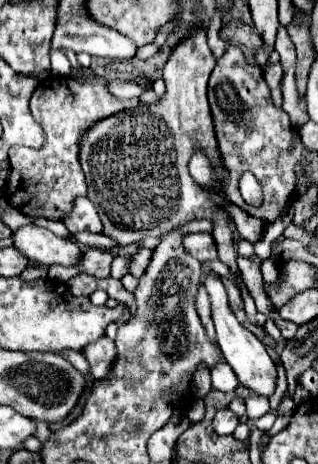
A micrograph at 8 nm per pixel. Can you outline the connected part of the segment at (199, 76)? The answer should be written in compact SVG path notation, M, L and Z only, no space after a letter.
M198 30L196 34L186 38L182 44L178 44L176 50L172 52L172 56L168 58L168 62L164 66L164 82L166 82L164 96L154 104L138 104L132 110L122 110L118 114L102 118L100 122L94 122L78 140L78 144L80 144L78 158L80 158L80 166L86 174L88 198L96 206L100 220L104 224L104 230L102 230L104 236L110 236L112 240L116 240L118 246L126 246L126 244L140 242L148 236L160 236L160 234L172 230L172 226L180 226L190 220L210 220L212 222L210 234L214 236L214 242L218 248L218 258L232 270L236 282L240 284L238 288L242 288L244 282L242 282L242 274L236 264L238 254L234 250L230 212L226 210L226 204L230 204L230 200L226 198L224 192L220 192L222 188L218 188L218 184L212 184L212 186L196 184L192 180L192 176L188 174L188 160L198 150L210 158L210 162L216 166L218 174L224 174L224 168L220 162L222 158L220 158L218 144L216 144L212 114L210 114L210 106L208 106L208 96L206 96L208 78L210 78L214 66L216 66L216 60L206 42L206 34L202 30Z

